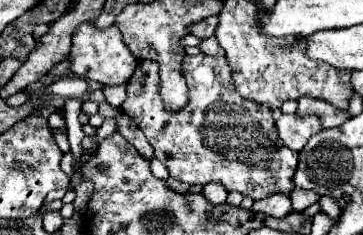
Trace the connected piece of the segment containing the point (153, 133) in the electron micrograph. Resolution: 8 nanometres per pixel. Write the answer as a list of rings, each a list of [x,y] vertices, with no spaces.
[[[206,54],[198,56],[184,56],[182,72],[188,84],[188,106],[184,106],[178,112],[170,112],[162,98],[160,98],[160,66],[156,62],[142,60],[138,62],[132,78],[126,84],[128,98],[120,106],[120,110],[130,116],[136,126],[146,134],[150,146],[154,148],[154,156],[168,166],[170,176],[188,182],[188,184],[208,184],[218,182],[228,192],[236,190],[244,196],[250,196],[252,200],[266,198],[274,192],[288,194],[292,184],[292,176],[298,164],[298,154],[294,150],[288,150],[284,142],[280,142],[280,136],[276,134],[276,124],[272,118],[272,110],[268,106],[250,102],[238,94],[232,82],[232,68],[228,66],[228,60],[224,56],[210,58]]]

